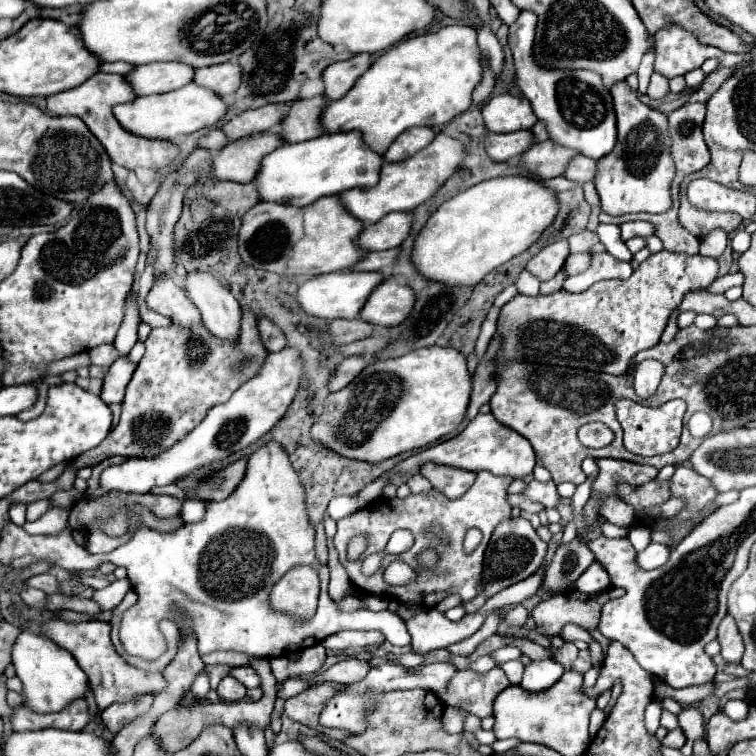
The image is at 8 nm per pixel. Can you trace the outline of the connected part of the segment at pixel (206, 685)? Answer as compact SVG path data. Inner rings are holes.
M206 670L200 672L200 676L196 678L194 686L192 686L192 694L198 698L198 700L204 700L206 694L210 690L210 682L208 682L208 676L206 676Z

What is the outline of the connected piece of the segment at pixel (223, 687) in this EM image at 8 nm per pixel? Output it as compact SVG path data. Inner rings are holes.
M222 678L218 684L218 696L226 702L238 702L246 696L246 688L236 680L236 678Z

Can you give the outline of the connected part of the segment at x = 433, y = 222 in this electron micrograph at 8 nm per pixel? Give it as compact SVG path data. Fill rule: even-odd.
M502 176L446 200L414 242L412 258L424 278L448 286L474 286L488 272L530 248L558 214L558 194L542 180Z

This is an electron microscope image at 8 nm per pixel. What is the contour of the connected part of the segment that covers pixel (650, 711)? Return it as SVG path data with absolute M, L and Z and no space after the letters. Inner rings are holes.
M652 700L648 706L646 706L646 728L654 734L660 726L660 714L662 714L662 706L658 700Z

